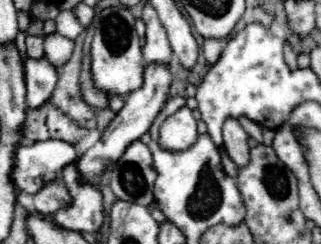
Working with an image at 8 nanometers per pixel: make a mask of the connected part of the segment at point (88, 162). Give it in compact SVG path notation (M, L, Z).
M166 63L144 65L144 83L142 83L142 87L138 87L138 89L134 89L134 91L130 91L126 95L126 105L116 113L114 121L106 127L102 139L80 157L78 169L80 169L84 181L96 181L98 175L102 175L104 169L110 163L114 163L116 159L120 159L120 155L124 153L124 149L128 147L128 143L140 139L150 129L150 125L154 123L154 119L158 117L158 113L162 111L162 107L164 107L164 103L168 99L172 79L174 79L174 75L172 75L170 65L166 65Z

